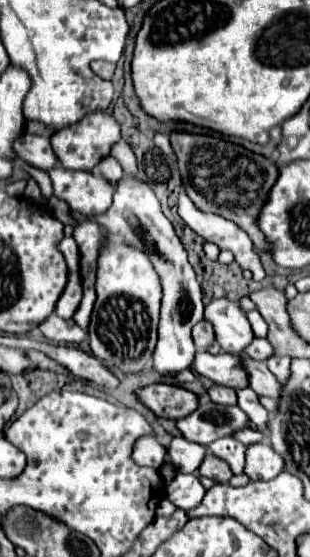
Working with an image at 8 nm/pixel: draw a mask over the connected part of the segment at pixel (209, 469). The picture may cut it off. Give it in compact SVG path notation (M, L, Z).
M207 452L205 460L201 462L199 470L197 470L199 476L205 476L205 478L213 478L217 482L229 482L229 478L233 476L229 464L225 464L221 458L213 456L211 452Z

